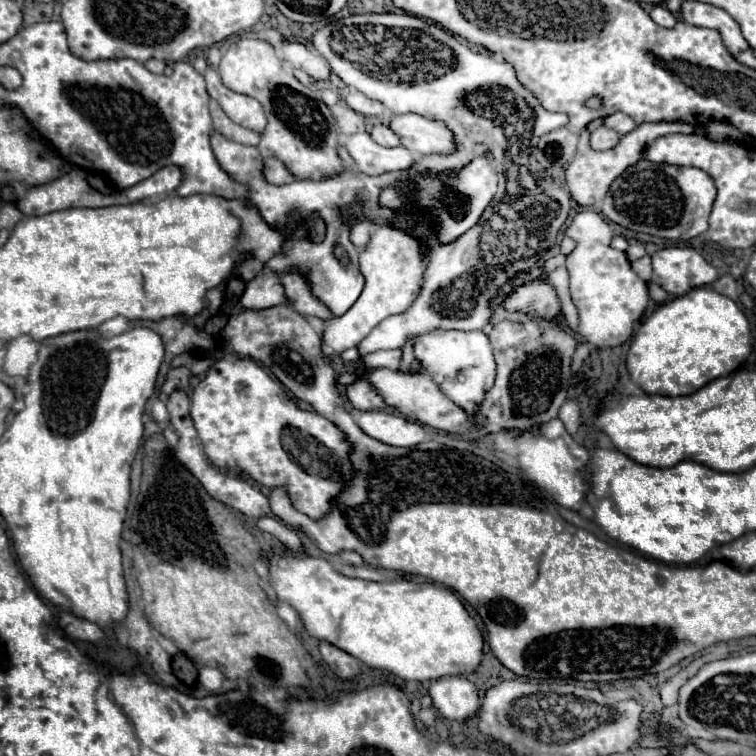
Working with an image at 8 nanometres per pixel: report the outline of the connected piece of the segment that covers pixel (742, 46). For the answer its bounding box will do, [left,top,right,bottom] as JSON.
[681,1,749,55]

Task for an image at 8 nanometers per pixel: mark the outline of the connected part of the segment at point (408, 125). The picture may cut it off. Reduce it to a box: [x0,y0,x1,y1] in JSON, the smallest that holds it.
[389,113,455,155]

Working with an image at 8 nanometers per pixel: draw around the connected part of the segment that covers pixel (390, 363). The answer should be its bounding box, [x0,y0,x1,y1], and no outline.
[365,349,401,369]

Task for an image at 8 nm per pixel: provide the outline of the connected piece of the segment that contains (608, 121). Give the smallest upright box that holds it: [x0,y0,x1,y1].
[605,113,637,135]

